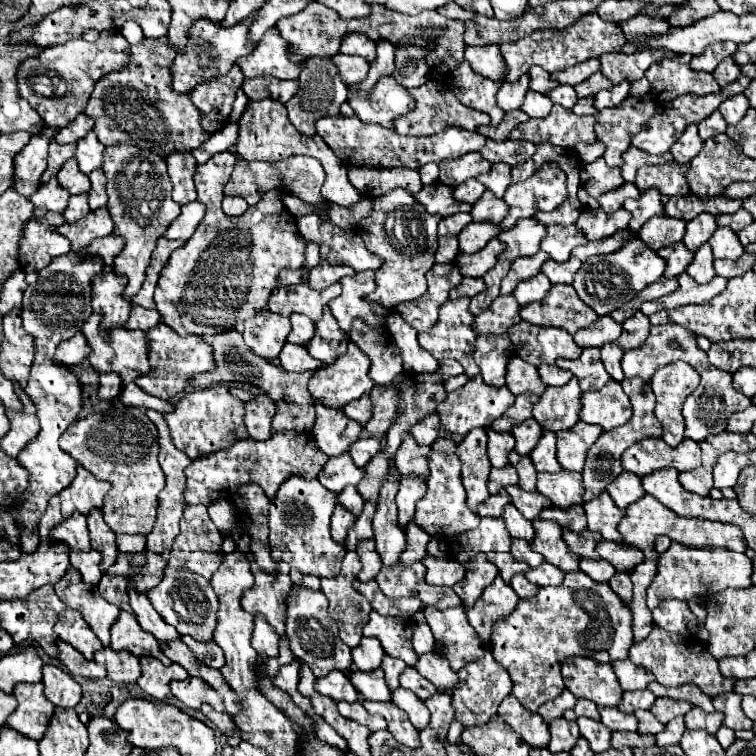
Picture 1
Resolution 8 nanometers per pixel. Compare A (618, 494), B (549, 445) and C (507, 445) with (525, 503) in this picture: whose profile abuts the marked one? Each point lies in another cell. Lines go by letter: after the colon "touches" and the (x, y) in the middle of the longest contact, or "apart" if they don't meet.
A: apart
B: apart
C: apart

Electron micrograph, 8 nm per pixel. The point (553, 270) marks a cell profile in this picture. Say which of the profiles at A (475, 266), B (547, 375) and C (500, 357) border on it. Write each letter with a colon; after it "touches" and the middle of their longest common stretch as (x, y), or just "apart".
A: apart
B: apart
C: apart

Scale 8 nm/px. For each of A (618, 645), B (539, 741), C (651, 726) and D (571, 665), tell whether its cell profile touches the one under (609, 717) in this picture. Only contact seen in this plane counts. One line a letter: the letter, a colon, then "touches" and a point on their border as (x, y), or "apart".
A: apart
B: apart
C: touches (637, 721)
D: touches (608, 706)

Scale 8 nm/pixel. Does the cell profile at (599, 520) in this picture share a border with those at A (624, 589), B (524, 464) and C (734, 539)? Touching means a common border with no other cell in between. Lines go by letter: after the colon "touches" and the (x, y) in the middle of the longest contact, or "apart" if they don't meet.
A: apart
B: apart
C: touches (617, 528)

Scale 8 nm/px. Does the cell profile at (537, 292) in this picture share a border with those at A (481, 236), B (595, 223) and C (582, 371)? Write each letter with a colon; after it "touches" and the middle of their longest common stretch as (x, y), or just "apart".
A: apart
B: apart
C: apart

